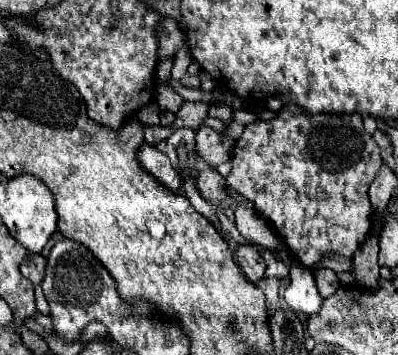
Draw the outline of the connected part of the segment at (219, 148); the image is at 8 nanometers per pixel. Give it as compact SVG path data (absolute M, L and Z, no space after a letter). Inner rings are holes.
M201 126L195 142L197 142L197 152L203 156L203 160L207 160L213 168L217 168L219 164L231 160L231 148L233 144L223 140L229 136L223 136L223 132L217 132L209 126Z

